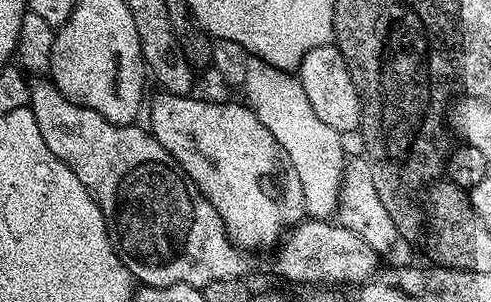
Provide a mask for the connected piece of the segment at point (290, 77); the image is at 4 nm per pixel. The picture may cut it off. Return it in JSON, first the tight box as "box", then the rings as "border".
{"box":[243,55,347,218],"border":[[[246,55],[243,67],[246,80],[243,85],[248,107],[275,134],[275,142],[287,154],[301,189],[300,203],[310,217],[329,218],[336,213],[337,200],[341,196],[341,175],[345,173],[347,155],[341,149],[342,133],[336,132],[327,122],[322,122],[319,114],[311,110],[307,94],[300,79],[292,71],[271,66],[257,56]]]}

